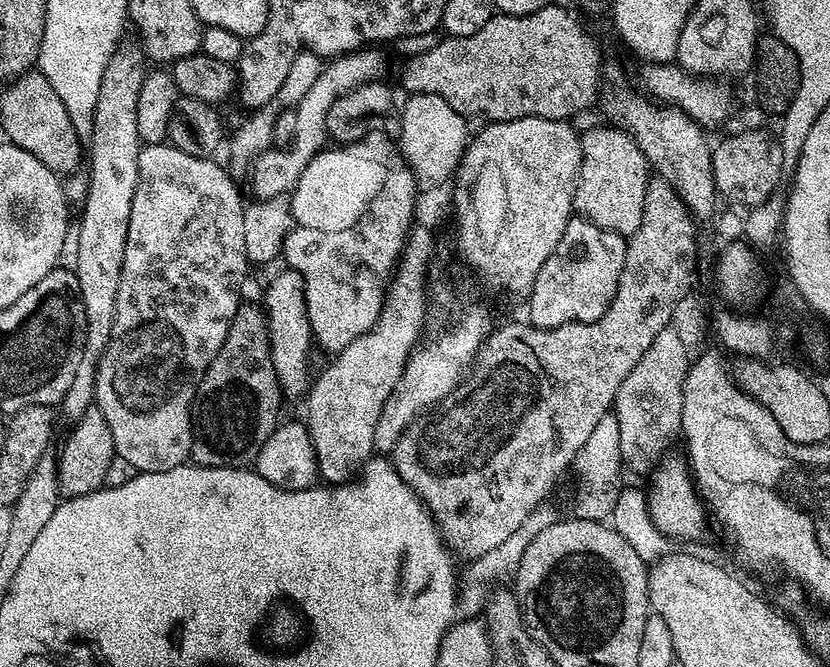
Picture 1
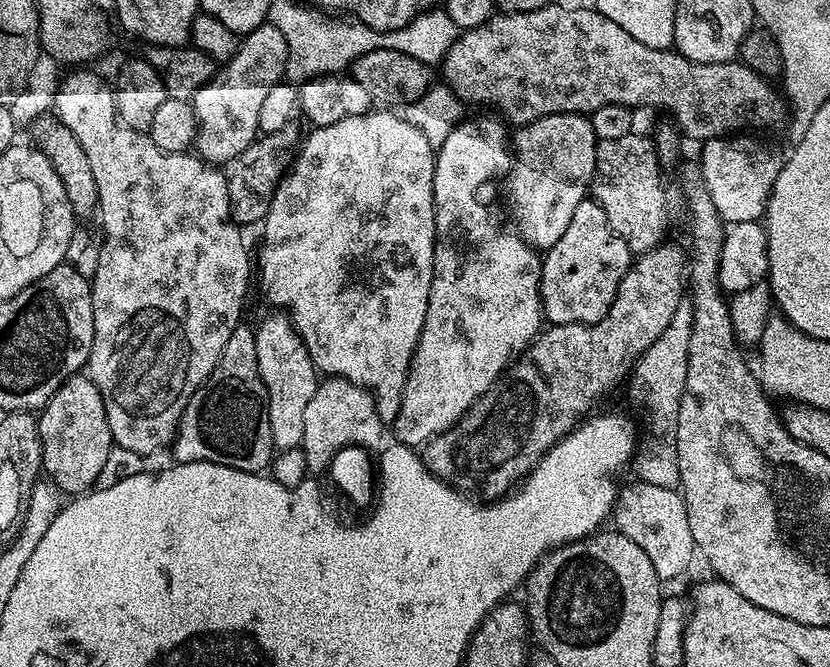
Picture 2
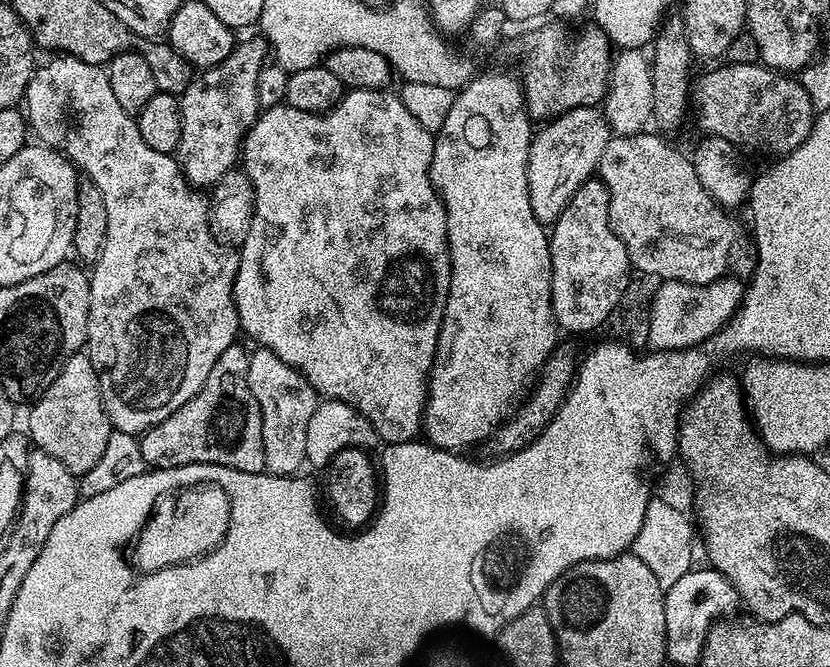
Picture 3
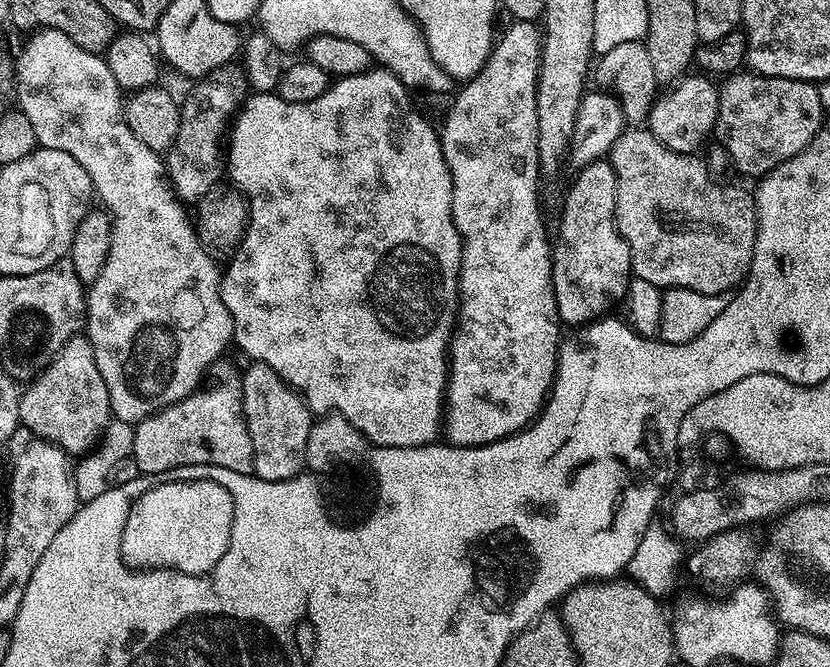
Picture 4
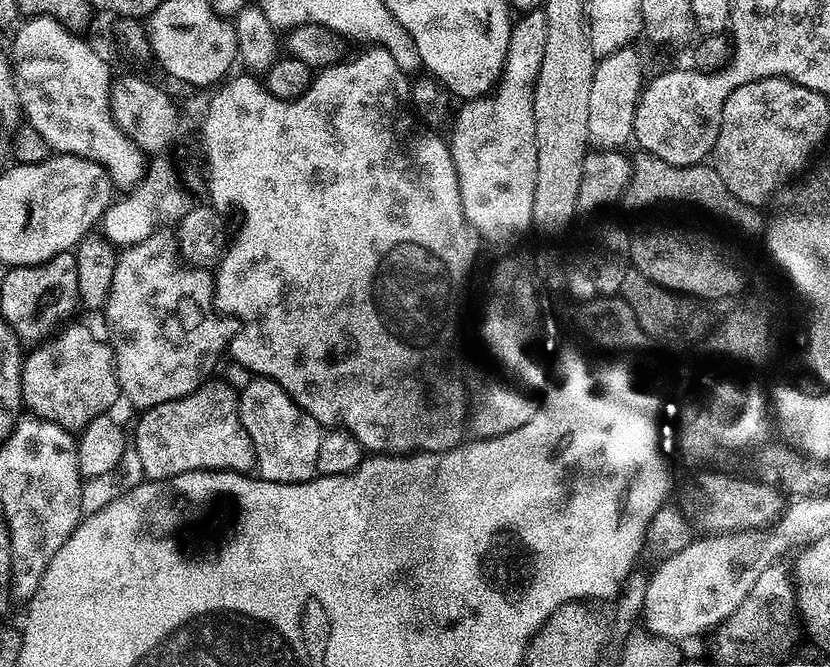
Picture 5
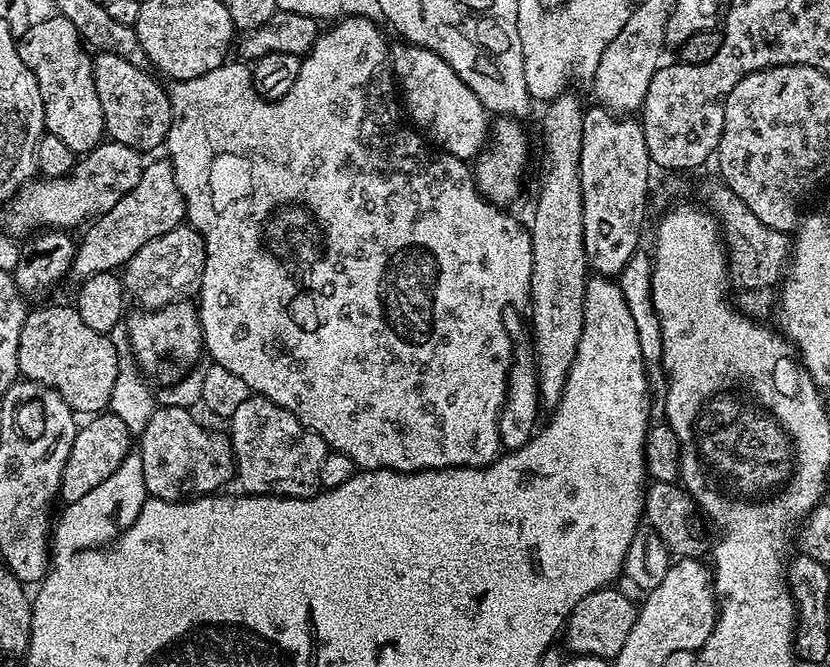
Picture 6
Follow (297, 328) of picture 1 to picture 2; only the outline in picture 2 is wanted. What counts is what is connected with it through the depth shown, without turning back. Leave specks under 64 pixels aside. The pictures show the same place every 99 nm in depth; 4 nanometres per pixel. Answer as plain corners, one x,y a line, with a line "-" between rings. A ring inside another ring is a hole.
272,314
255,329
258,346
258,374
266,386
268,413
270,414
270,434
273,449
300,448
303,445
302,429
306,406
314,398
318,383
318,373
304,339
292,327
292,321
284,314

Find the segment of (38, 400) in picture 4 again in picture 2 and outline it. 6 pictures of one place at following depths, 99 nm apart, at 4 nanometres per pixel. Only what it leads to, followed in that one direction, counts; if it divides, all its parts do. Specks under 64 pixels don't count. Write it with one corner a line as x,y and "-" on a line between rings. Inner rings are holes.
86,374
69,378
39,409
36,425
42,446
42,468
47,479
55,482
61,493
72,498
93,491
113,442
102,394
98,394
98,386
94,386
92,379

